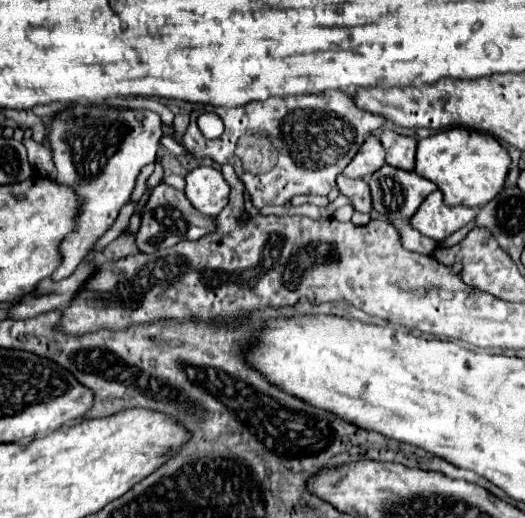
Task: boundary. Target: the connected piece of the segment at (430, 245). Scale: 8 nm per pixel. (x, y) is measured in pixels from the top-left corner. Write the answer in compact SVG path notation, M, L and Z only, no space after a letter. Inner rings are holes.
M410 223L398 225L396 229L398 229L398 233L400 233L400 241L402 241L402 247L404 247L404 249L416 251L416 253L422 253L422 255L428 255L430 251L436 249L436 241L432 241L430 237L420 235Z

